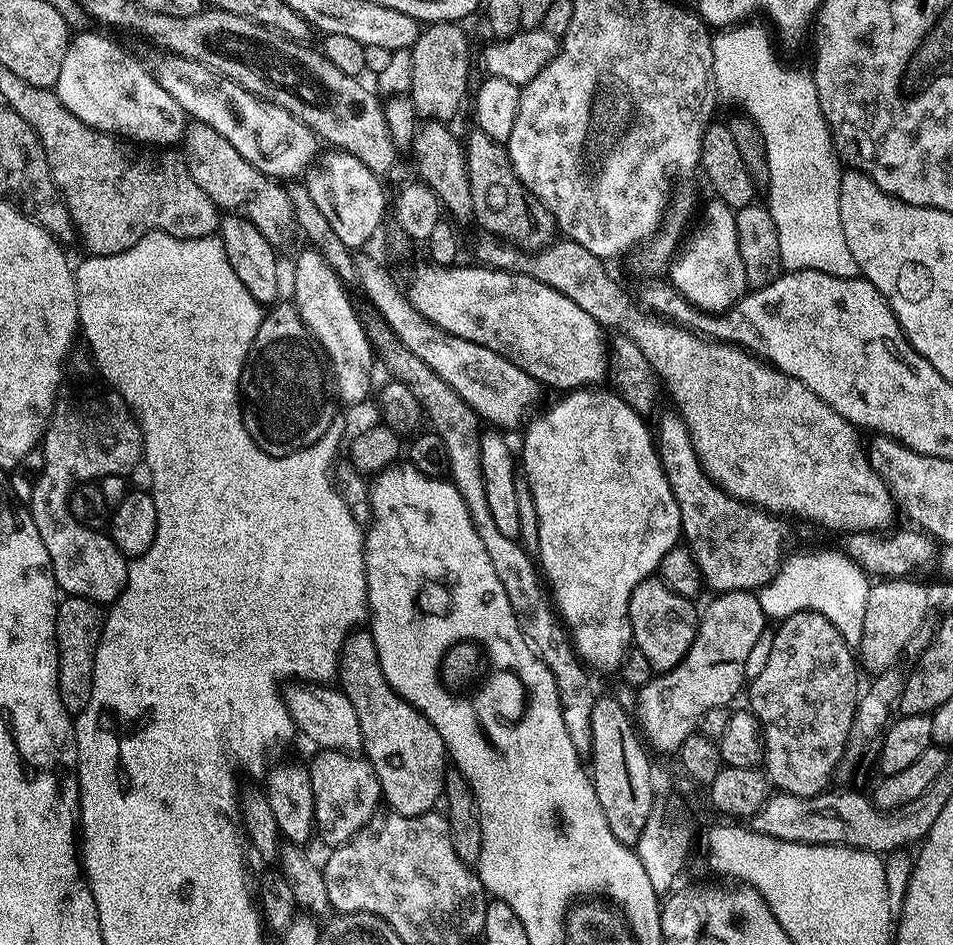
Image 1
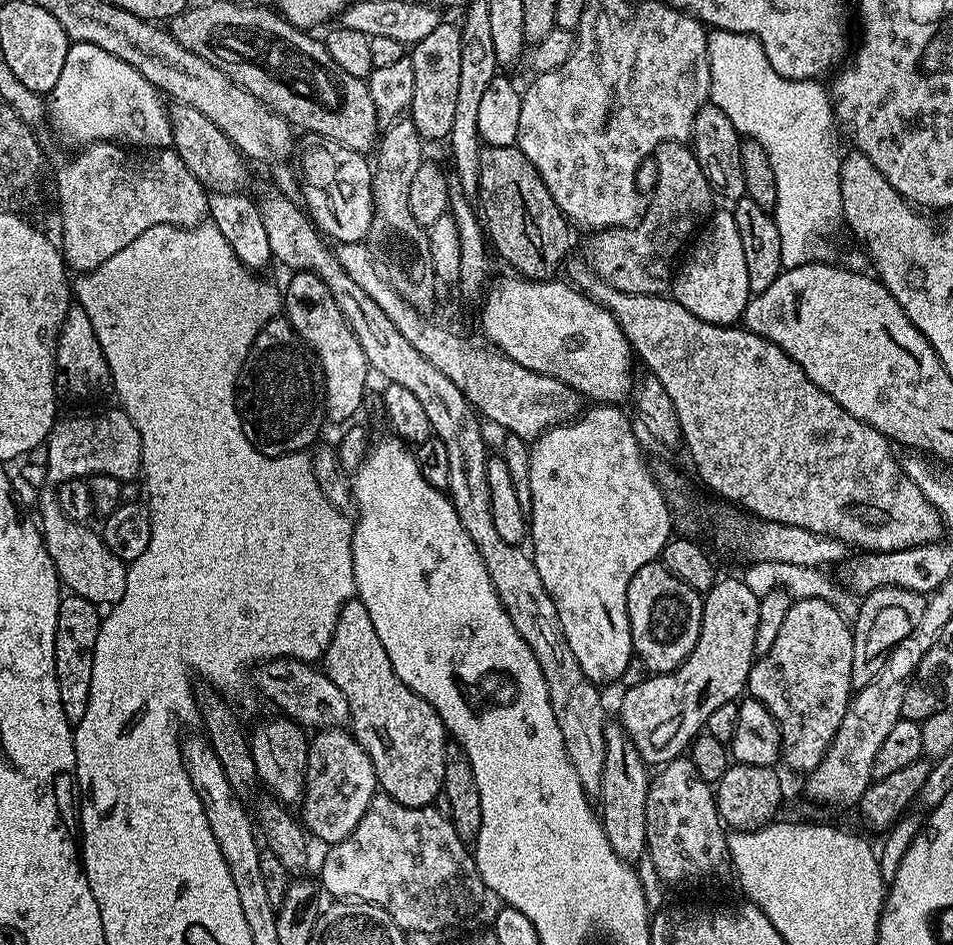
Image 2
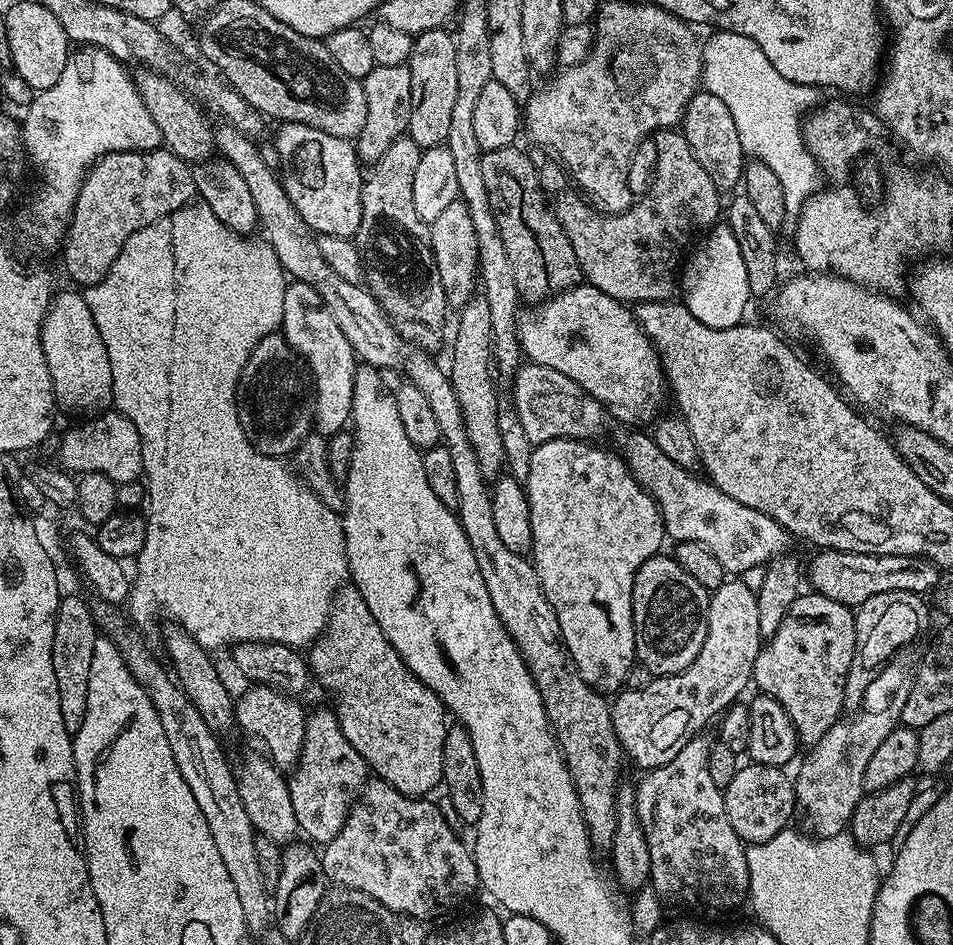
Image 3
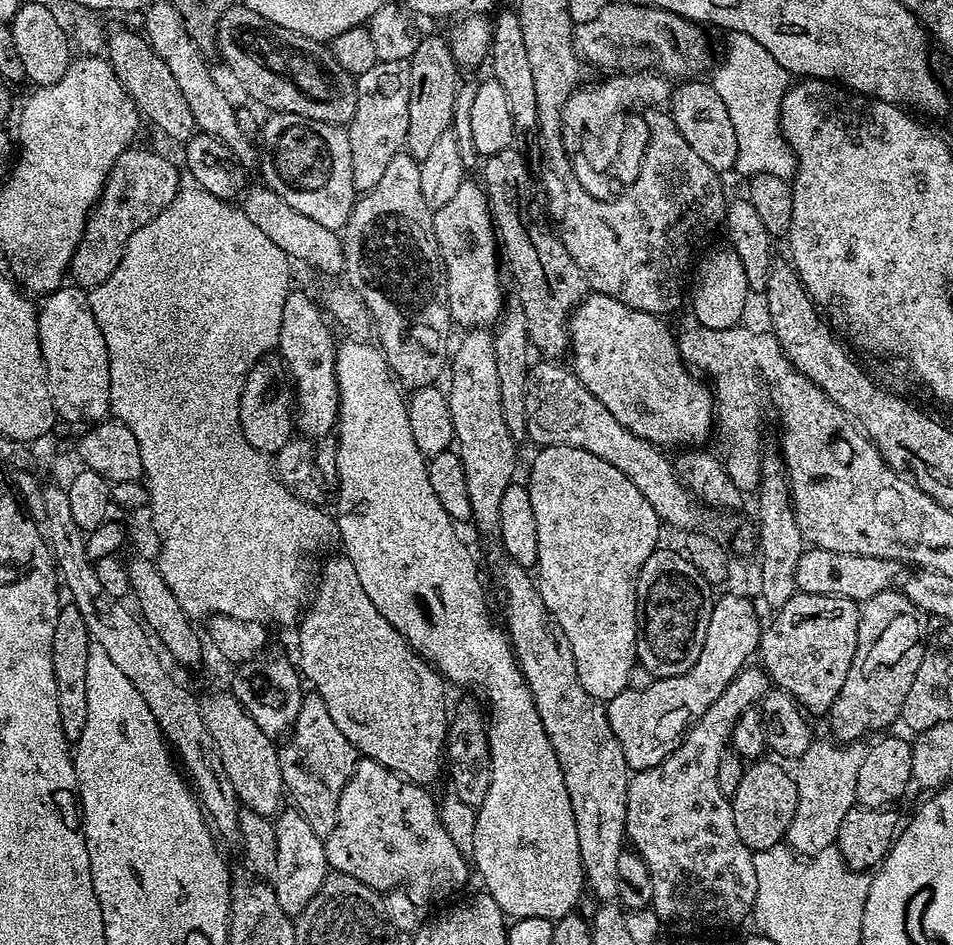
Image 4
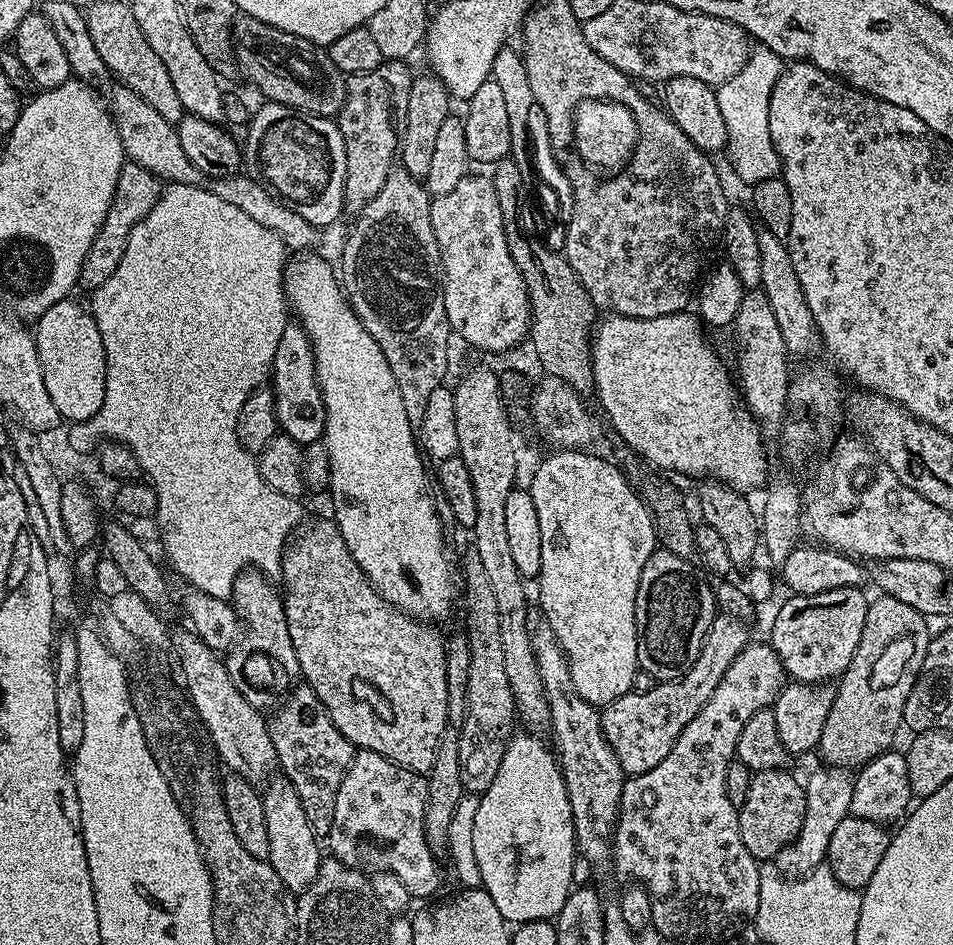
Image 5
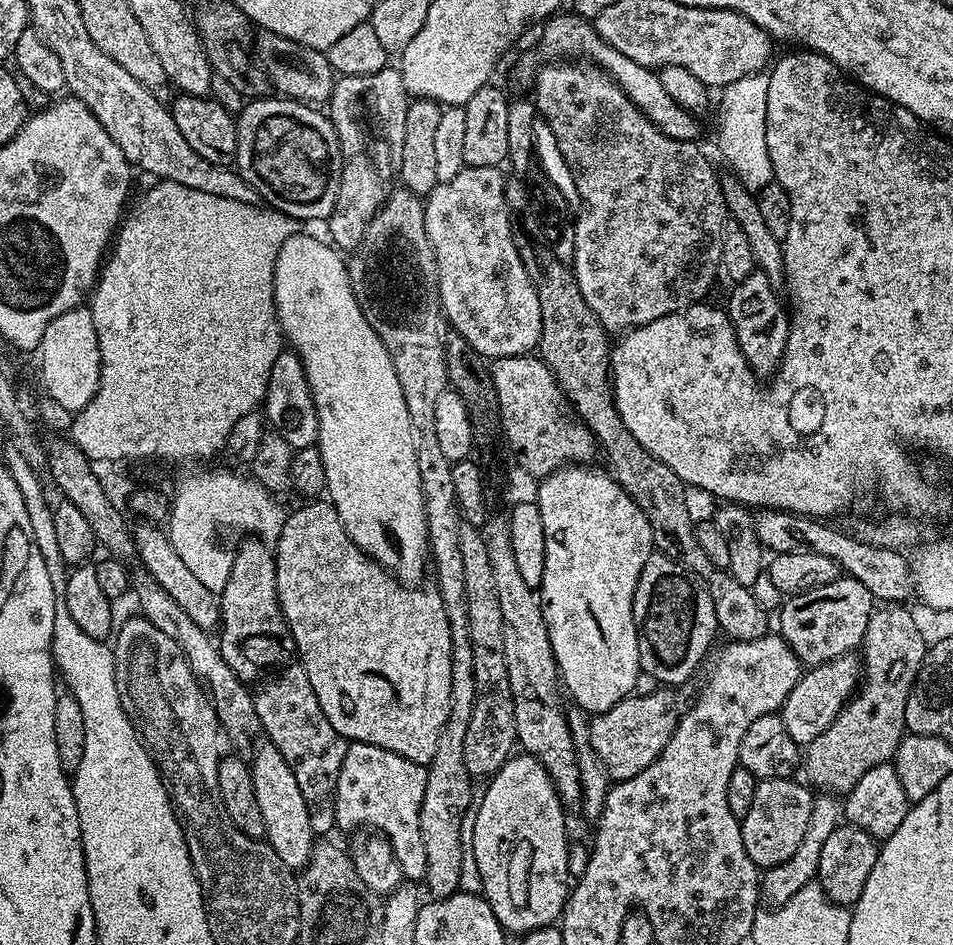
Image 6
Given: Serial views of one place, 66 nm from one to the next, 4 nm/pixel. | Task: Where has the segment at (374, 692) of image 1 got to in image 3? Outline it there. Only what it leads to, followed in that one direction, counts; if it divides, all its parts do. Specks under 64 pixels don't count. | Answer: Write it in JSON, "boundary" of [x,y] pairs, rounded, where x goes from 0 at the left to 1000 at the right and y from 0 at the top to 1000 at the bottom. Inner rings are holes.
{"boundary":[[[362,620],[353,626],[348,634],[348,644],[344,651],[344,660],[322,687],[321,697],[337,729],[348,731],[353,740],[350,752],[359,768],[359,777],[363,777],[363,785],[380,798],[387,814],[398,824],[413,832],[422,840],[438,844],[448,843],[459,833],[463,833],[464,789],[468,785],[471,763],[466,763],[468,750],[455,730],[451,730],[422,701],[418,688],[409,684],[409,679],[401,671],[397,658],[392,658],[392,650],[388,650],[388,641],[378,632],[373,620]]]}

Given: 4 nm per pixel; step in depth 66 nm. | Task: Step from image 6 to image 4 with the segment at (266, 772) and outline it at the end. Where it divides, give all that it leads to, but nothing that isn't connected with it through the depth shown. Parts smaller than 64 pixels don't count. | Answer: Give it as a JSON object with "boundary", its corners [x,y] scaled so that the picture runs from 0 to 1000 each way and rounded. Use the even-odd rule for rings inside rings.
{"boundary":[[[299,854],[289,865],[288,871],[292,895],[292,916],[283,929],[283,934],[290,942],[292,959],[296,959],[296,963],[301,969],[310,971],[315,968],[317,963],[321,963],[325,950],[329,950],[329,946],[334,946],[338,933],[345,927],[344,909],[338,886],[329,883],[329,878],[325,878],[321,866],[317,866],[317,861],[312,855]]]}

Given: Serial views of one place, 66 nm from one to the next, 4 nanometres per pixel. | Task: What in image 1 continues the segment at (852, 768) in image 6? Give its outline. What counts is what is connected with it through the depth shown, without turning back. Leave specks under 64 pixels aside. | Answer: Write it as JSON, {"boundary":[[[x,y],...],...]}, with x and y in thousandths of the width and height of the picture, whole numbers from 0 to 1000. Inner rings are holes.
{"boundary":[[[928,612],[911,624],[909,654],[905,658],[905,675],[900,683],[900,698],[914,713],[928,713],[945,696],[957,672],[975,651],[974,626],[959,612]]]}

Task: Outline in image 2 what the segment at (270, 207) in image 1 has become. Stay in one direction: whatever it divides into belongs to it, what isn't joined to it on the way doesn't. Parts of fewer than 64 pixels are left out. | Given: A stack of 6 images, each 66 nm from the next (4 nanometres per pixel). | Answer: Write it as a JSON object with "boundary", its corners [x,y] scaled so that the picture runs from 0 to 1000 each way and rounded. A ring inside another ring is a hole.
{"boundary":[[[182,109],[176,114],[176,125],[180,130],[180,157],[195,171],[199,184],[208,188],[208,193],[214,196],[215,200],[231,203],[247,203],[256,190],[257,166],[252,160],[212,121],[212,116],[204,116],[204,112]]]}

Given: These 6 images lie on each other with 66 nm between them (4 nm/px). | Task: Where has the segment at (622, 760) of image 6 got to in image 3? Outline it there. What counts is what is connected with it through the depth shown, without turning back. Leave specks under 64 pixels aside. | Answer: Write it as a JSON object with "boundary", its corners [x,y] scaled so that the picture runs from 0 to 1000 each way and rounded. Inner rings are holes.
{"boundary":[[[776,612],[761,613],[758,620],[753,620],[743,632],[743,666],[741,667],[741,679],[737,679],[737,688],[720,709],[716,709],[706,715],[687,716],[680,726],[674,730],[663,730],[656,727],[641,742],[642,767],[644,777],[651,786],[651,795],[656,801],[659,800],[672,812],[672,815],[689,813],[727,779],[738,776],[743,765],[750,763],[752,759],[764,750],[768,745],[778,740],[781,727],[789,720],[791,701],[795,696],[800,685],[800,674],[795,662],[795,637],[790,619]]]}

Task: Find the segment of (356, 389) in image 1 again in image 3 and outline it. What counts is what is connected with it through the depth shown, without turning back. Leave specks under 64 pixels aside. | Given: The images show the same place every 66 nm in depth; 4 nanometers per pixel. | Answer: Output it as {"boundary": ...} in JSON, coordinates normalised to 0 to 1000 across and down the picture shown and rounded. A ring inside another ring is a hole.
{"boundary":[[[313,296],[302,301],[296,353],[325,395],[329,412],[327,442],[331,456],[341,463],[362,456],[369,443],[369,399],[374,397],[376,378],[367,362],[363,362],[363,353],[359,353],[355,341],[350,341],[350,332],[346,332],[340,317],[326,302]]]}

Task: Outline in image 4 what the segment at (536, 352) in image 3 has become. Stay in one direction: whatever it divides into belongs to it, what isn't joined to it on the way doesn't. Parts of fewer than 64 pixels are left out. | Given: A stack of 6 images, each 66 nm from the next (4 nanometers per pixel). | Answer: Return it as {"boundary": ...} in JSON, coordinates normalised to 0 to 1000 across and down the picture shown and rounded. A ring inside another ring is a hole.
{"boundary":[[[621,309],[613,314],[613,319],[600,330],[600,337],[596,341],[598,378],[600,377],[598,388],[611,404],[611,408],[615,408],[619,413],[619,417],[623,417],[623,421],[627,421],[632,425],[632,430],[636,430],[636,434],[640,434],[640,438],[644,438],[644,442],[648,442],[648,447],[653,447],[653,451],[657,451],[657,455],[661,455],[669,463],[687,470],[688,473],[696,476],[706,476],[705,474],[722,476],[727,472],[742,471],[739,469],[742,468],[743,460],[748,460],[749,457],[749,420],[746,410],[733,397],[727,396],[722,386],[714,380],[714,371],[709,365],[706,348],[701,348],[697,342],[698,340],[694,335],[684,334],[681,330],[674,328],[665,328],[661,324],[648,320],[648,315],[640,315],[631,309]]]}

